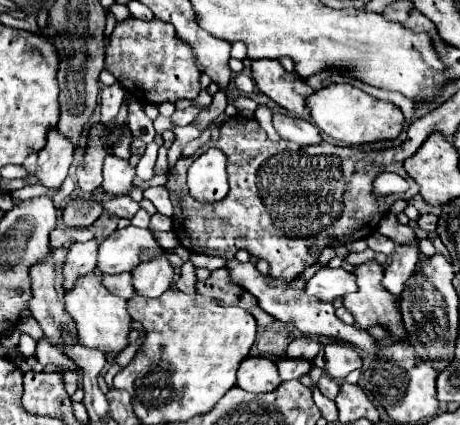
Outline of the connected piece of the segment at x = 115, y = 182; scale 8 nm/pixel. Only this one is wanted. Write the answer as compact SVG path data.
M116 155L106 157L104 181L102 181L104 193L108 193L112 197L126 195L132 191L132 179L134 179L134 169L128 165L128 161L118 159Z

